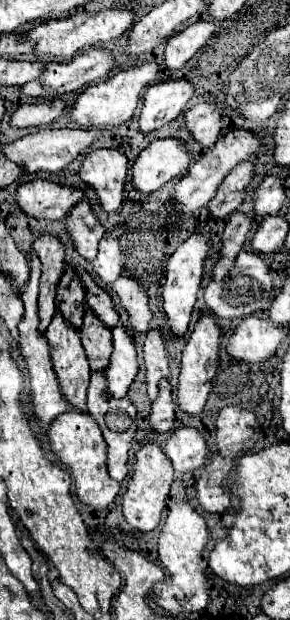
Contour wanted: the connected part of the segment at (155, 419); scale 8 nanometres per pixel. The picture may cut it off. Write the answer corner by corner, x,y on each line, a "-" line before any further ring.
161,379
159,383
159,399
153,401
153,413
149,415
149,425
155,431
171,431
175,423
175,403
171,397
171,383
169,379

